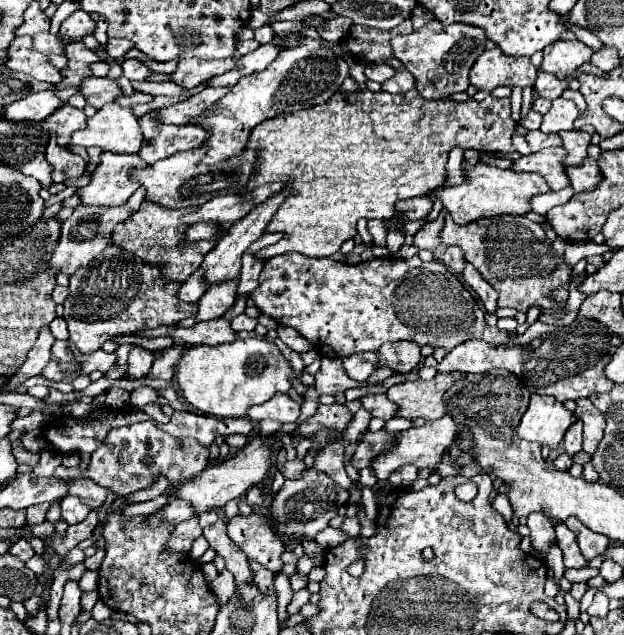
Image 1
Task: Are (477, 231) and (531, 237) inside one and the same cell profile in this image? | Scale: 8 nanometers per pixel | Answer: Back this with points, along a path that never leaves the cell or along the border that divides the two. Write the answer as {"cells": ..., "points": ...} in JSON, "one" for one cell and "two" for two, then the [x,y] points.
{"cells":"one","points":[[504,235]]}

